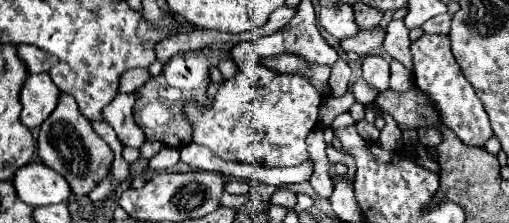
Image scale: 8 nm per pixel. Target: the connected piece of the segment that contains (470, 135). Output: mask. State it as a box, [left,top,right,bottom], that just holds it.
[411,34,493,146]

